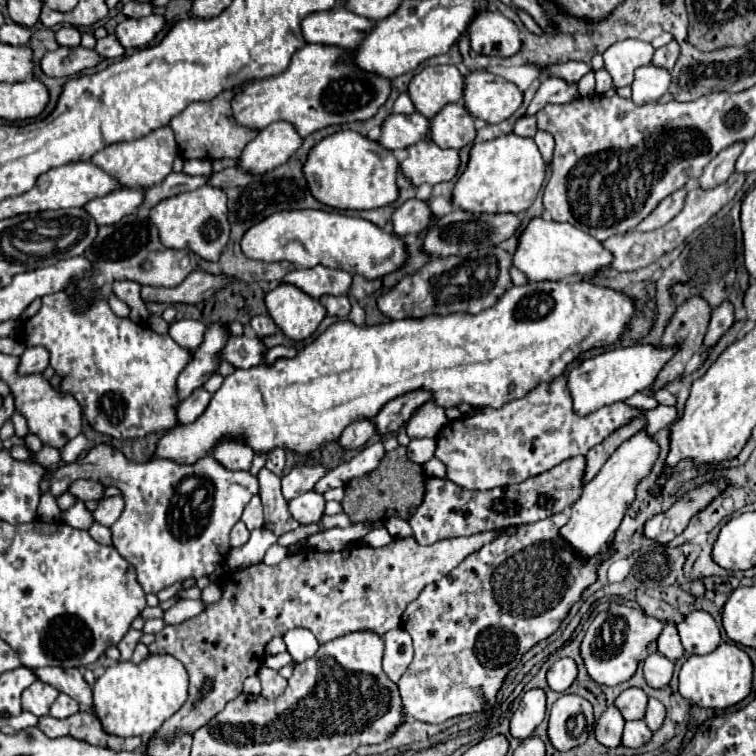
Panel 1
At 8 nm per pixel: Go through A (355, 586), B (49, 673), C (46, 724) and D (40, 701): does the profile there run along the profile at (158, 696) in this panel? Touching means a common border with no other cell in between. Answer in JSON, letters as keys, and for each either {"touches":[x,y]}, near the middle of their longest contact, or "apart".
{"A":{"touches":[188,683]},"B":{"touches":[92,699]},"C":{"touches":[113,733]},"D":"apart"}

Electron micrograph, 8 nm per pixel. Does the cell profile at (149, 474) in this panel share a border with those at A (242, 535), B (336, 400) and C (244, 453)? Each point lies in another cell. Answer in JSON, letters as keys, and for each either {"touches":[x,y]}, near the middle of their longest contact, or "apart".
{"A":{"touches":[229,533]},"B":{"touches":[180,461]},"C":{"touches":[227,467]}}

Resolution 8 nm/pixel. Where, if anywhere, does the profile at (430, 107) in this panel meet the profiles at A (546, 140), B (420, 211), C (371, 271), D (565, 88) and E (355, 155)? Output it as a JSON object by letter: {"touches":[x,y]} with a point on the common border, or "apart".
{"A":"apart","B":"apart","C":"apart","D":"apart","E":"apart"}

